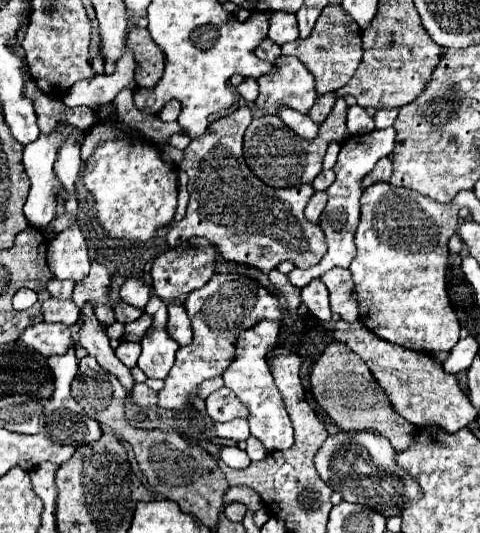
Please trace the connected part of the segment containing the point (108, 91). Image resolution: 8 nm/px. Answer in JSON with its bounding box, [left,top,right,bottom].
[64,49,136,109]

